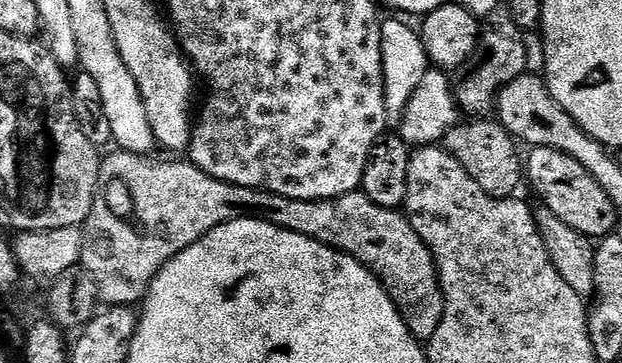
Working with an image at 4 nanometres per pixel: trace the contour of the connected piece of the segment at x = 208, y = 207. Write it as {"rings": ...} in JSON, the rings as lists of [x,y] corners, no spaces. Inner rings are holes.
{"rings":[[[119,148],[113,151],[113,154],[105,153],[100,164],[92,211],[82,227],[84,239],[79,261],[79,265],[97,285],[99,301],[105,307],[135,307],[143,303],[154,276],[158,276],[160,269],[174,256],[178,256],[180,250],[190,248],[190,244],[202,240],[202,236],[222,224],[239,218],[257,218],[266,224],[274,224],[283,230],[318,240],[361,262],[384,285],[417,342],[426,344],[434,332],[438,332],[438,324],[442,324],[444,315],[444,293],[440,287],[440,274],[436,270],[436,258],[400,210],[382,208],[363,192],[322,200],[287,198],[274,192],[242,188],[211,178],[188,160],[151,162],[151,157],[142,154],[132,154]]]}

